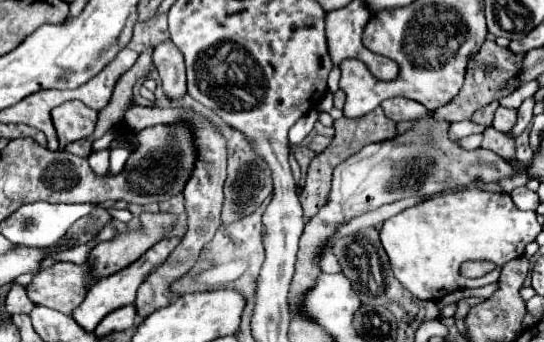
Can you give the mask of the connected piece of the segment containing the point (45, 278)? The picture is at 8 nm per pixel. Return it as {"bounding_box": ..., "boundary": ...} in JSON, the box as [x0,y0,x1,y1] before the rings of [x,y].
{"bounding_box":[26,262,96,314],"boundary":[[[58,262],[38,272],[26,286],[26,292],[36,306],[72,314],[72,310],[86,298],[92,282],[96,282],[92,270],[70,262]]]}

